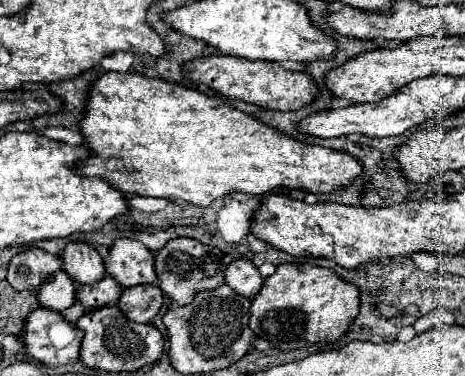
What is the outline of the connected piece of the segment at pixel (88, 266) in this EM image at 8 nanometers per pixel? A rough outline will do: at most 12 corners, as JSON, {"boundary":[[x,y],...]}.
{"boundary":[[69,242],[63,270],[77,284],[105,278],[101,254],[85,242]]}

